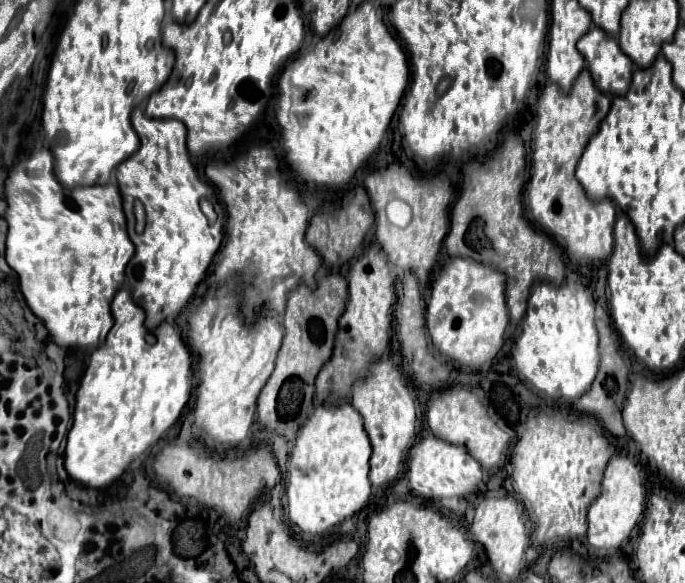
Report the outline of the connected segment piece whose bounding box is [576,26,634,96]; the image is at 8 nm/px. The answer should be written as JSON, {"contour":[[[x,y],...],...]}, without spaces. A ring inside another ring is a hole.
{"contour":[[[592,26],[588,34],[580,38],[576,48],[586,58],[592,80],[602,92],[620,96],[628,92],[634,62],[620,50],[614,36]]]}

